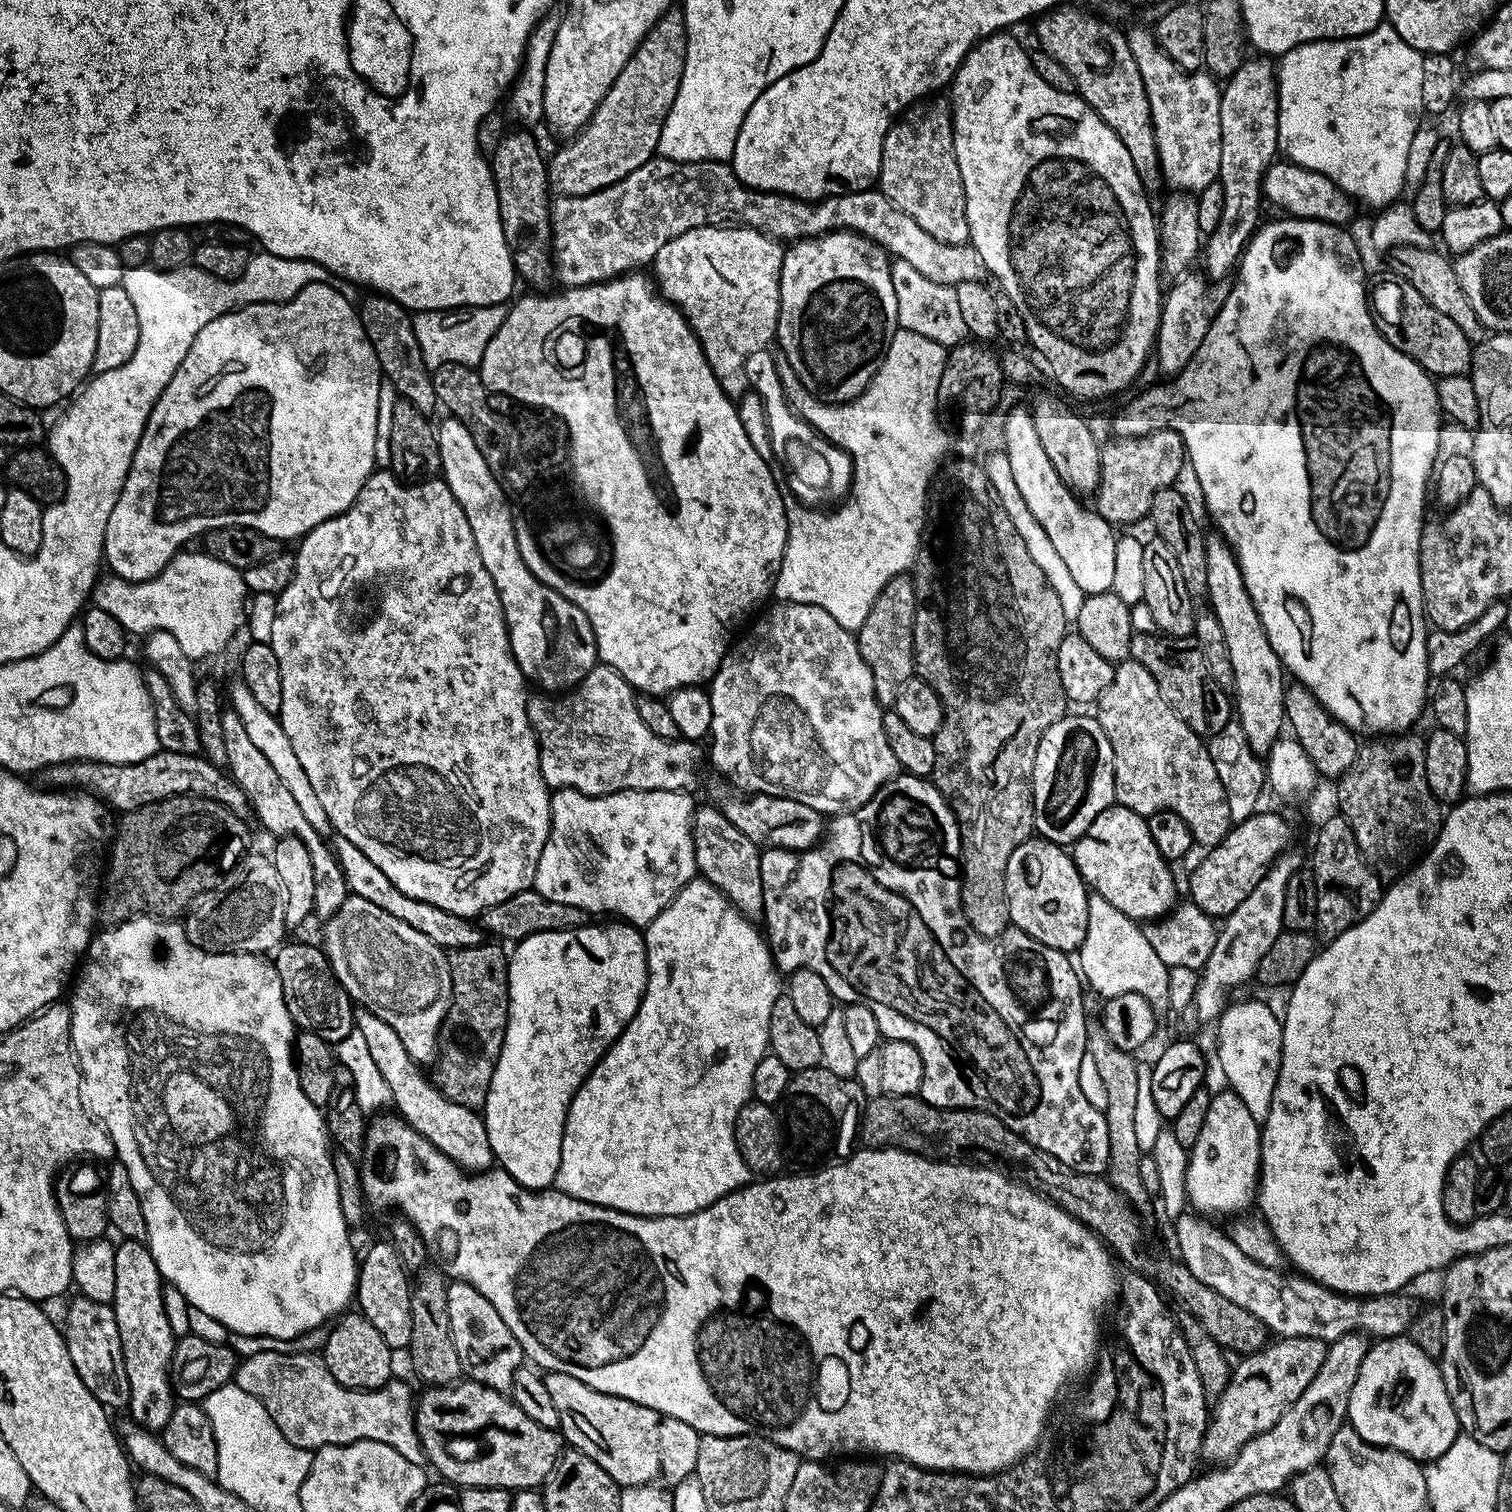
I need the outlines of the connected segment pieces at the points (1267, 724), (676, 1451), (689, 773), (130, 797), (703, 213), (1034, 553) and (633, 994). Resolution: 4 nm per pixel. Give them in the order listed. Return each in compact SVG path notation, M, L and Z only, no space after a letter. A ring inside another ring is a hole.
M1215 530L1205 535L1204 541L1206 542L1206 586L1208 587L1206 600L1207 603L1212 603L1209 604L1210 611L1218 618L1218 626L1222 626L1222 634L1230 650L1230 666L1234 666L1234 686L1231 689L1234 693L1234 716L1245 731L1250 750L1260 758L1264 758L1267 757L1276 740L1281 739L1286 728L1284 719L1286 669L1278 654L1274 654L1274 646L1270 646L1270 638L1266 638L1262 618L1258 618L1258 610L1254 610L1250 590L1246 590L1240 564L1236 561L1231 546Z
M561 1372L543 1377L553 1408L560 1420L559 1431L575 1451L590 1457L621 1489L657 1481L685 1480L696 1471L701 1433L678 1418L661 1416L653 1408L611 1396L586 1386ZM661 1476L662 1479L658 1479Z
M596 663L593 668L586 674L586 678L582 678L580 683L574 688L567 689L563 694L540 694L544 696L536 696L536 694L528 697L528 717L530 718L530 726L536 735L536 741L540 747L540 773L549 789L559 790L561 788L573 788L587 796L605 796L606 794L614 794L615 792L688 792L696 784L696 775L700 772L700 759L705 759L706 752L700 749L701 745L695 740L663 740L658 738L658 734L654 734L654 730L650 730L650 726L646 726L646 722L642 722L642 717L638 714L637 693L626 682L626 678L622 678L622 674L618 674L610 666Z
M158 751L142 762L133 764L99 764L97 760L74 760L66 764L52 764L47 783L56 790L80 790L104 801L109 809L123 814L133 812L147 804L165 800L171 796L201 796L216 800L235 816L247 817L250 805L246 794L224 768L215 768L203 755L174 754Z
M653 158L647 160L642 167L634 170L634 174L630 174L626 178L622 178L618 182L614 182L614 186L606 186L602 190L598 190L589 196L560 196L551 201L552 206L552 251L554 253L554 274L558 280L562 280L562 284L570 288L581 288L584 284L603 284L606 280L614 280L617 276L635 273L637 270L644 270L651 265L656 259L658 250L662 250L662 246L666 246L666 242L670 242L674 238L678 238L678 234L686 234L686 230L694 230L695 228L705 228L711 224L717 226L743 226L746 228L757 228L759 232L765 232L766 235L773 237L781 242L795 242L797 240L807 240L814 236L825 236L828 232L856 232L859 236L864 236L868 240L880 245L889 257L905 260L910 262L910 266L914 266L920 274L926 274L926 278L930 278L939 284L955 286L962 282L983 281L986 276L986 269L982 258L977 254L971 243L966 244L947 244L946 242L938 242L934 238L930 238L930 234L926 234L926 230L922 230L922 226L918 226L918 222L914 222L914 218L910 218L910 214L906 214L901 208L895 208L890 202L890 198L886 198L883 192L879 190L869 190L866 192L848 192L845 196L828 196L825 200L806 201L799 200L793 196L783 196L780 192L760 192L757 188L747 188L736 176L735 170L731 163L721 162L718 160L703 160L697 164L683 164L677 160L666 160L663 158Z
M996 450L996 452L987 458L986 462L983 461L982 467L984 473L987 474L993 492L1003 506L1003 509L1006 510L1006 514L1009 514L1014 528L1022 537L1022 542L1026 544L1030 558L1041 567L1047 581L1050 582L1050 586L1054 587L1055 593L1058 594L1058 598L1061 599L1063 616L1067 618L1069 622L1076 621L1086 594L1082 591L1081 587L1074 582L1074 578L1070 575L1070 570L1066 567L1066 562L1059 557L1058 552L1054 548L1054 544L1050 541L1049 535L1046 534L1046 530L1042 528L1041 523L1030 513L1030 508L1026 505L1026 502L1024 502L1022 494L1019 493L1018 486L1014 481L1014 474L1011 473L1008 456L1005 455L1002 450ZM1024 520L1028 520L1028 524L1032 524L1032 528L1028 528L1028 532L1024 532L1024 528L1020 528L1020 524L1024 524Z
M589 922L574 930L558 930L557 932L543 932L534 934L530 938L519 941L516 948L510 952L508 961L508 1025L504 1035L504 1045L498 1058L498 1066L494 1070L494 1078L490 1082L490 1090L486 1094L486 1102L482 1109L486 1134L490 1138L490 1150L495 1163L509 1172L523 1188L533 1190L548 1190L556 1183L558 1166L562 1158L562 1138L568 1117L568 1107L582 1082L594 1070L594 1066L608 1053L615 1042L626 1030L626 1026L634 1018L638 1006L644 997L646 982L648 981L648 959L644 934L641 929L627 922L612 922L616 924L595 924Z

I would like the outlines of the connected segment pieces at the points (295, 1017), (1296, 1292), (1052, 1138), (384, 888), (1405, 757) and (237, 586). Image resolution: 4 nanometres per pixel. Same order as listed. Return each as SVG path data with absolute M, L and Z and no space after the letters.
M281 943L275 949L276 973L282 982L286 1010L299 1031L318 1034L327 1044L336 1046L354 1029L354 1005L336 980L323 947L312 944Z
M1185 1212L1173 1223L1180 1259L1204 1285L1222 1294L1240 1308L1246 1308L1264 1327L1280 1338L1316 1338L1333 1342L1345 1334L1360 1331L1376 1338L1391 1339L1403 1335L1417 1313L1416 1300L1408 1292L1387 1296L1350 1297L1332 1292L1303 1274L1286 1274L1281 1269L1266 1268L1254 1262L1209 1219Z
M897 774L887 780L867 802L839 813L833 820L836 821L833 824L831 821L826 838L821 839L815 848L769 848L760 853L764 903L762 924L766 929L766 939L772 950L775 967L784 974L799 968L814 970L821 978L826 978L826 986L830 986L833 997L841 1005L861 1004L869 1008L878 1021L878 1030L884 1040L910 1042L910 1046L914 1046L922 1058L920 1099L939 1108L979 1108L982 1112L994 1114L1006 1126L1010 1126L1010 1130L1038 1146L1038 1150L1054 1154L1058 1162L1066 1162L1066 1166L1082 1174L1105 1175L1110 1162L1110 1130L1106 1130L1103 1111L1090 1106L1090 1102L1086 1102L1082 1095L1082 1086L1078 1086L1078 1066L1082 1066L1082 1058L1088 1050L1090 1020L1084 1017L1085 989L1082 987L1082 977L1077 965L1068 961L1071 960L1069 953L1046 946L1015 926L1009 926L997 936L983 936L972 929L962 910L960 897L960 828L948 801L931 779Z
M337 835L335 839L336 859L340 862L340 869L344 871L351 895L366 898L366 902L374 902L374 906L386 910L386 914L394 914L398 922L406 922L406 926L414 926L414 930L426 934L430 942L445 950L473 948L482 943L482 936L480 936L482 928L479 923L473 922L466 916L450 914L450 910L442 910L418 898L410 898L410 894L402 894L402 890L398 890L398 886L394 886L394 882L390 882L390 878L386 878L386 874L382 874L382 870L378 870L378 866L374 866L374 862L370 862L370 858L366 858L366 854L362 854L362 850L354 846L354 842L341 835Z
M1388 734L1379 742L1365 743L1354 766L1350 766L1350 770L1338 781L1340 789L1336 792L1336 800L1340 803L1339 815L1344 817L1350 830L1354 830L1354 842L1358 842L1358 850L1362 850L1364 861L1384 882L1399 880L1413 867L1436 843L1442 827L1442 805L1434 798L1426 782L1424 740L1412 735Z
M181 550L176 557L162 569L158 575L149 580L124 580L121 576L111 574L101 575L92 589L91 603L95 607L106 610L106 614L118 618L125 632L147 634L153 632L169 632L178 638L182 651L194 662L200 662L207 656L216 656L232 640L232 635L240 628L240 623L246 620L246 601L250 593L244 584L243 571L218 558L209 556L203 550L188 552Z

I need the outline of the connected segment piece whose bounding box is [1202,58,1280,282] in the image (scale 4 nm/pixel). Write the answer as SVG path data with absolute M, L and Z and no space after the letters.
M1245 59L1239 70L1227 77L1220 94L1222 162L1218 182L1222 186L1222 218L1218 226L1207 233L1202 244L1203 271L1212 282L1224 280L1228 275L1229 279L1233 275L1248 241L1256 233L1261 223L1264 175L1277 159L1280 147L1276 125L1280 113L1280 86L1276 68L1271 59L1256 59L1260 60Z

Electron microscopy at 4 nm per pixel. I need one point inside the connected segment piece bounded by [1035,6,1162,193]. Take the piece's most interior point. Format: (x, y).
(1097, 56)

